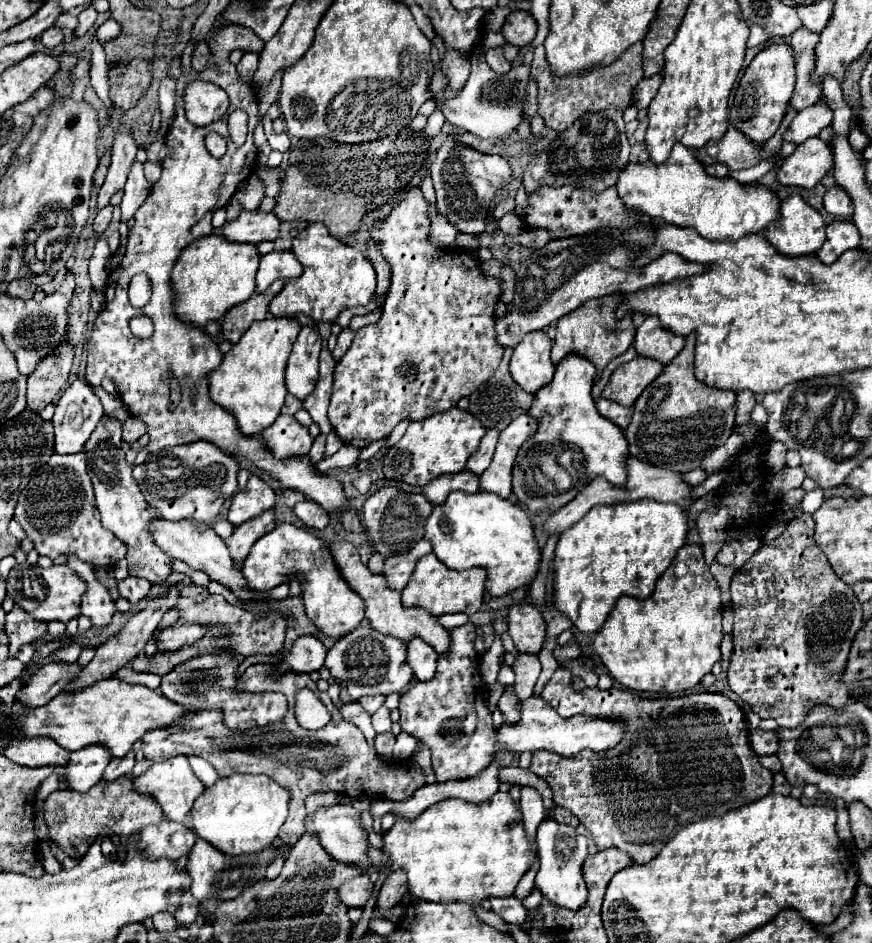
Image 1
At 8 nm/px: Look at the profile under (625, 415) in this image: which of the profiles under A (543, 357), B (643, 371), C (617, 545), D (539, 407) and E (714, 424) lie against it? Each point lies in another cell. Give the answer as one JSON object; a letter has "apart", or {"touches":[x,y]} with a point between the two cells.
{"A":"apart","B":{"touches":[616,402]},"C":"apart","D":{"touches":[607,418]},"E":{"touches":[631,419]}}

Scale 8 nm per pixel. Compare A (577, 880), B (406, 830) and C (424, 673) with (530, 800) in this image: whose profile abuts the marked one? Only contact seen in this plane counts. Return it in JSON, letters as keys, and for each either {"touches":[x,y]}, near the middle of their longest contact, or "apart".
{"A":{"touches":[536,830]},"B":{"touches":[525,828]},"C":"apart"}

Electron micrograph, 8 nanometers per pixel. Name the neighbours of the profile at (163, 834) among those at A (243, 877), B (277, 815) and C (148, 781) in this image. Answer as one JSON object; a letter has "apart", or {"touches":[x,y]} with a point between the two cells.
{"A":{"touches":[191,848]},"B":{"touches":[194,832]},"C":{"touches":[176,822]}}

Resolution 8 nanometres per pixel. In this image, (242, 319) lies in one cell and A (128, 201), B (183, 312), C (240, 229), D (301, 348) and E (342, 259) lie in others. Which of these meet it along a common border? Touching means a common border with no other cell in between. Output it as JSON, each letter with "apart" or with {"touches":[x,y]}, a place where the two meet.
{"A":"apart","B":{"touches":[235,305]},"C":"apart","D":"apart","E":{"touches":[273,297]}}

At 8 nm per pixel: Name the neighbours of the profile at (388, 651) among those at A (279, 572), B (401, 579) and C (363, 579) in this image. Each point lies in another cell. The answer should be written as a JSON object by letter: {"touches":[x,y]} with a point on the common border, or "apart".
{"A":{"touches":[349,632]},"B":"apart","C":{"touches":[388,635]}}

